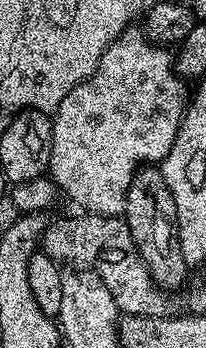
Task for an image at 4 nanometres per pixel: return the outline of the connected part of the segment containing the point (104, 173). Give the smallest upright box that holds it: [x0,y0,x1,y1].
[48,28,187,217]

